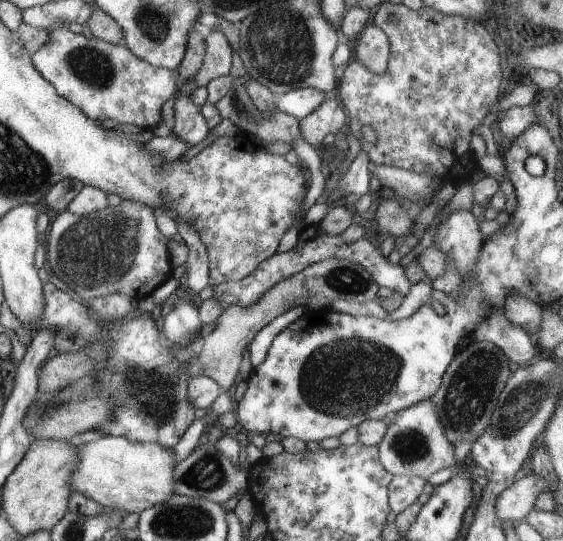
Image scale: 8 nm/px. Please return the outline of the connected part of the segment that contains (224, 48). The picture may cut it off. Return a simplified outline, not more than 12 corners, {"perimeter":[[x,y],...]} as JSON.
{"perimeter":[[220,29],[204,41],[196,88],[229,73],[231,48]]}

